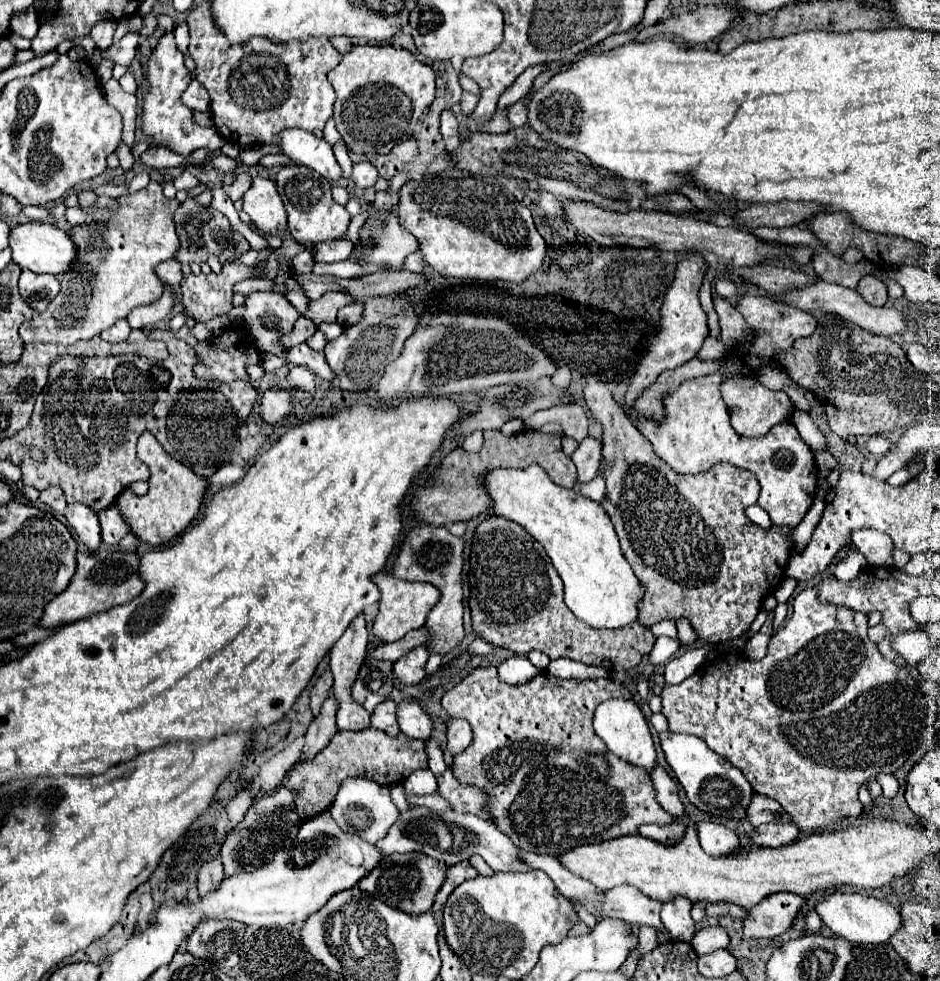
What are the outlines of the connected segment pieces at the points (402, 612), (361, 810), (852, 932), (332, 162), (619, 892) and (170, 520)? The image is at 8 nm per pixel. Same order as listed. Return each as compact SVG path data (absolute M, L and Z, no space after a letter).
M378 573L372 577L372 581L378 585L382 597L380 597L380 611L374 619L374 635L382 643L394 643L402 639L408 631L418 629L426 623L426 617L430 609L440 601L440 591L430 583L408 583L402 579L396 579L392 573Z
M354 777L354 779L342 781L340 791L338 791L334 803L330 805L330 813L332 813L334 821L338 825L342 825L344 831L356 833L358 837L362 837L368 843L376 843L382 837L386 837L388 829L400 817L400 811L390 797L390 787L378 785L366 777Z
M844 891L830 893L816 905L816 911L824 921L824 925L836 937L842 937L850 943L876 943L876 945L886 943L902 925L900 913L894 905L860 893L844 893Z
M284 129L278 135L276 145L280 147L282 155L286 155L290 161L296 161L298 165L306 165L314 169L328 181L336 183L342 177L342 169L332 153L332 145L310 131Z
M622 885L606 891L606 901L602 905L604 917L622 919L626 923L632 923L634 927L650 925L658 929L662 927L660 909L662 909L662 901L654 901L652 897L638 893L638 889L630 885Z
M150 431L142 433L138 439L138 459L150 469L148 493L136 497L130 489L126 489L118 497L118 507L136 537L150 545L162 545L172 537L180 535L200 513L208 479L198 477L192 469L186 469L186 465L174 461L166 451L162 451L162 445Z

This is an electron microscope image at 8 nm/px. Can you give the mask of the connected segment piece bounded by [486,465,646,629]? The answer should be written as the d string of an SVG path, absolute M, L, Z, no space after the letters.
M530 465L526 469L494 469L486 475L486 489L494 499L496 515L508 517L510 521L522 525L538 543L542 543L560 579L564 581L564 603L580 621L594 629L622 629L638 621L638 601L642 601L646 591L638 577L634 577L626 557L622 557L618 535L600 503L578 491L558 487L540 465Z

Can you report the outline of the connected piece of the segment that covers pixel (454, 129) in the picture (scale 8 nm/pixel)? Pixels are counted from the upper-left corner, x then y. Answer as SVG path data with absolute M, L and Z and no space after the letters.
M444 111L440 115L440 133L444 135L444 139L458 135L458 123L456 123L456 117L452 111Z

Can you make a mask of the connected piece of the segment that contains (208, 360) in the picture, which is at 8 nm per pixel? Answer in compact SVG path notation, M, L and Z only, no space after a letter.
M234 317L230 325L214 337L214 341L198 341L194 345L198 363L194 365L194 375L202 381L218 381L218 383L230 383L230 381L250 381L250 375L246 373L248 365L254 365L260 361L260 351L254 347L252 339L248 337L248 331L240 327L242 321Z

